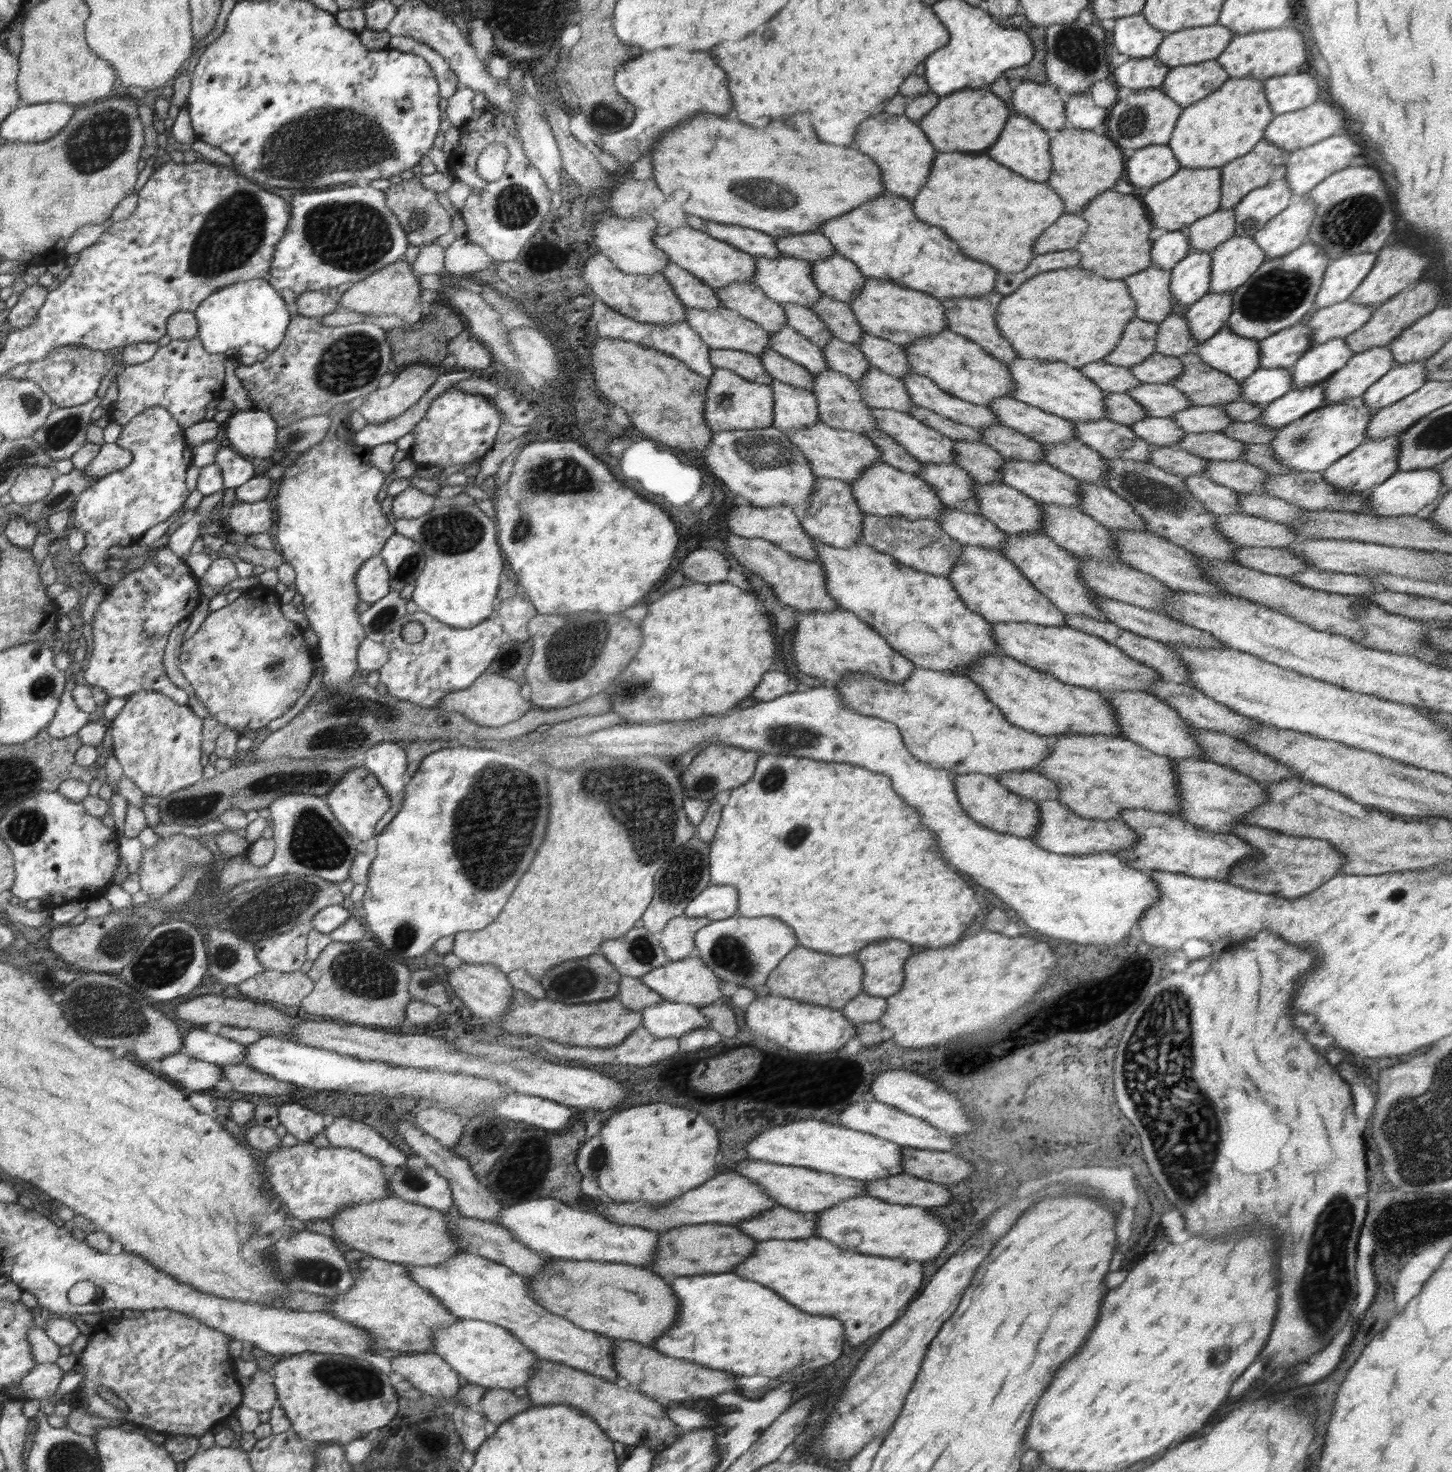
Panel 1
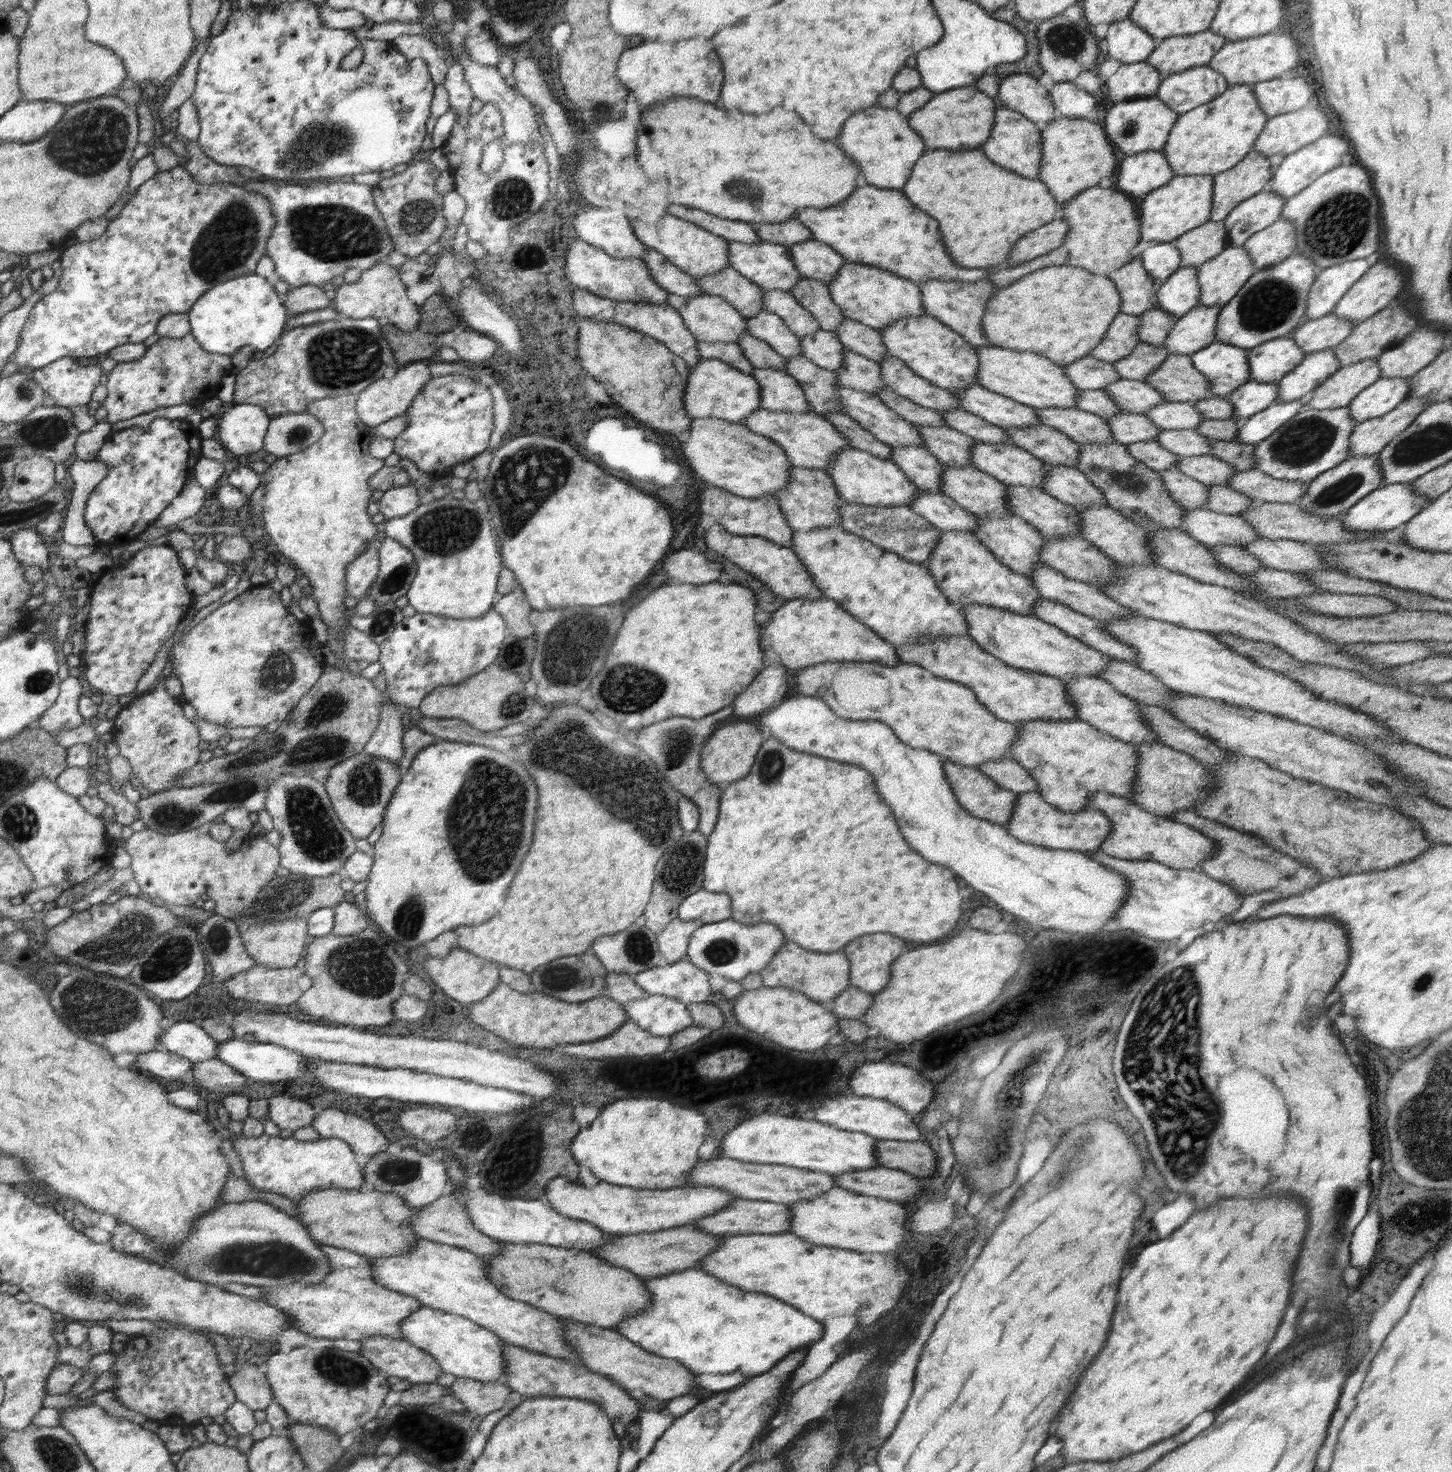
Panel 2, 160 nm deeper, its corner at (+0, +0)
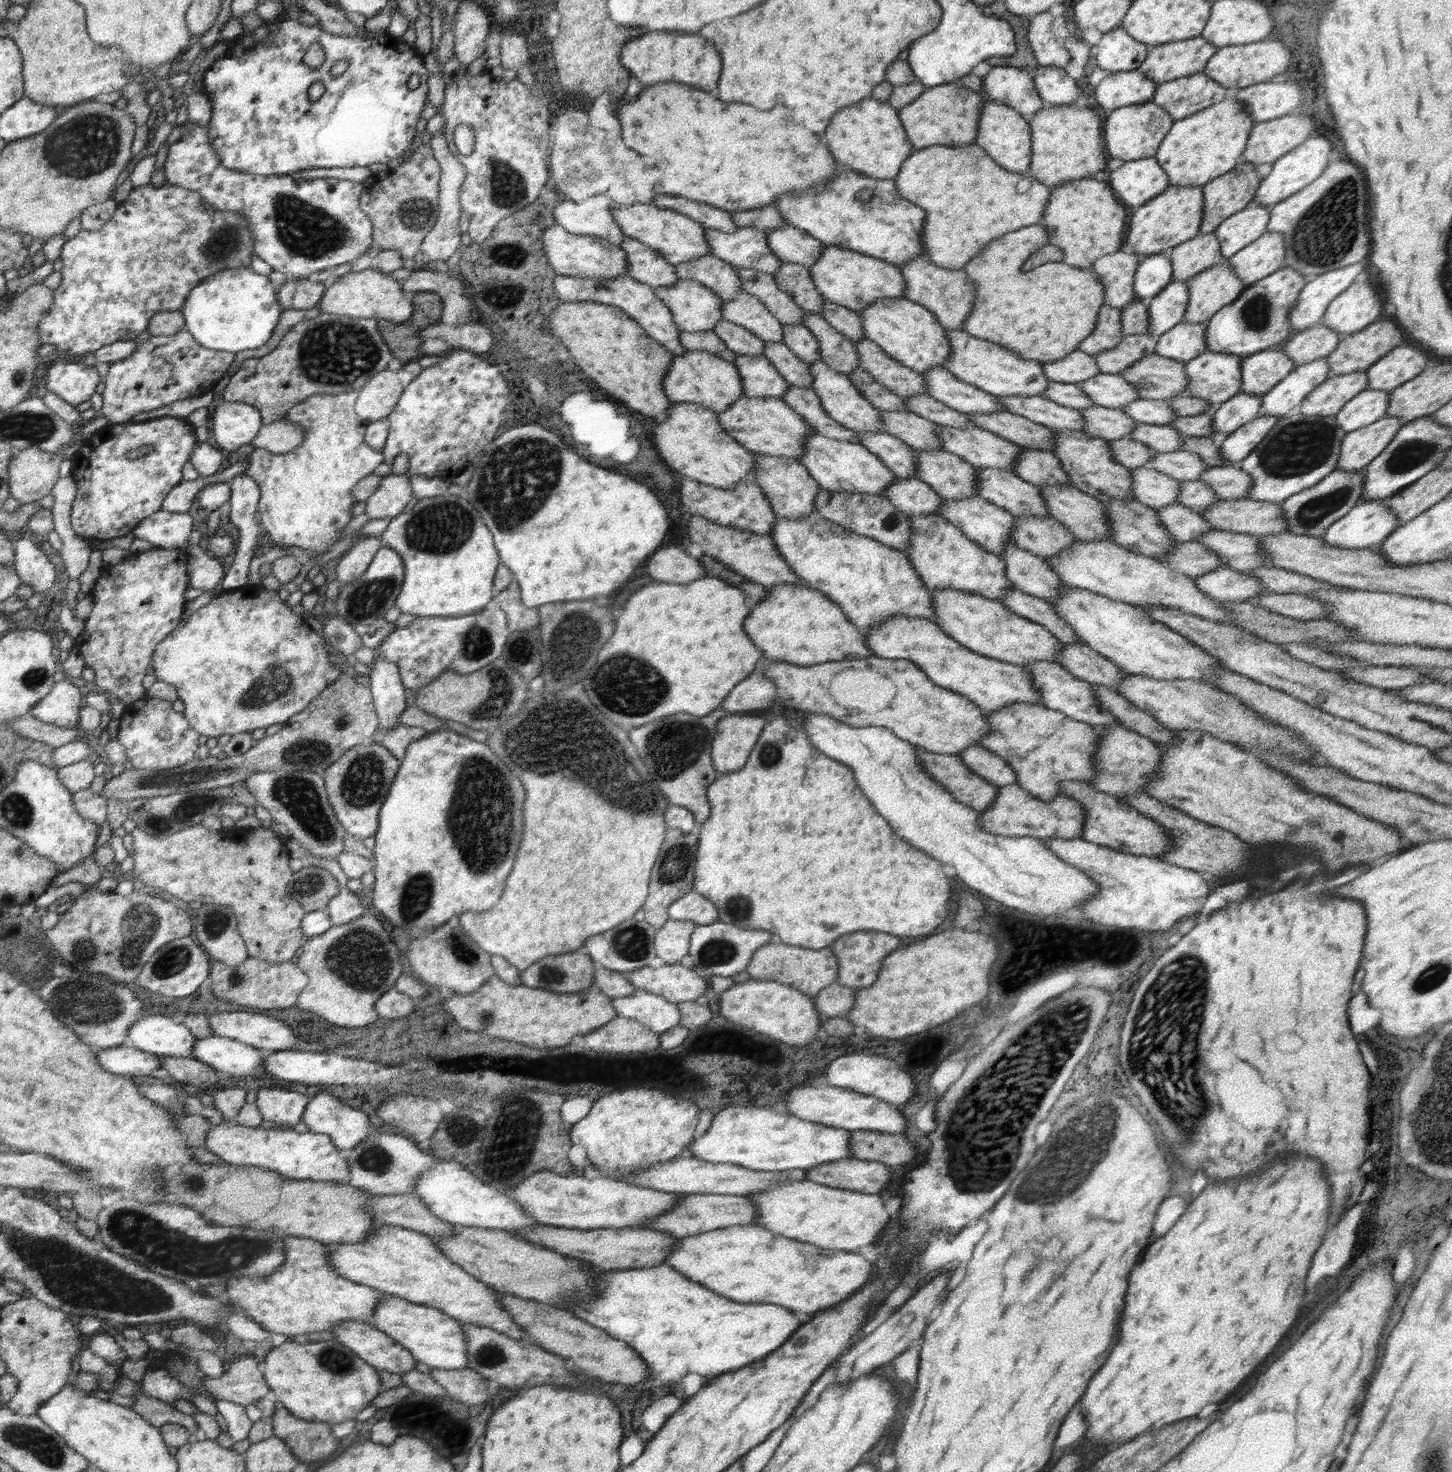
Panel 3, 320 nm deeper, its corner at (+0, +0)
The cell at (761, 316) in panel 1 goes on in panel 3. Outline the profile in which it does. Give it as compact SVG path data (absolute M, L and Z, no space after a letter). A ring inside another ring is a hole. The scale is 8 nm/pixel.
M712 254L678 263L675 265L675 273L679 279L693 280L706 285L723 301L729 301L740 291L744 291L735 267Z

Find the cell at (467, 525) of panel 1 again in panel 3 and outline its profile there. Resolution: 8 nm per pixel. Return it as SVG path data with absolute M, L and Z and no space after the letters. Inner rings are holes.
M444 491L440 496L419 500L407 512L391 518L386 531L379 536L383 547L395 549L403 557L406 566L406 579L399 592L395 606L401 614L454 617L483 611L492 600L492 580L498 568L498 552L494 548L494 534L482 524L476 508L458 495Z

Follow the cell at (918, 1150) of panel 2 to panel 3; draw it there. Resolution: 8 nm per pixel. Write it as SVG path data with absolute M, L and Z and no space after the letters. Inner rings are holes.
M850 1131L849 1151L858 1160L880 1162L890 1168L900 1167L916 1159L914 1143L902 1133Z

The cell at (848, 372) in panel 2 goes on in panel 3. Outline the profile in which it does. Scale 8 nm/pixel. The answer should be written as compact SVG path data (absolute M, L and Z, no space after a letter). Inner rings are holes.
M805 311L801 324L816 337L821 360L832 370L848 376L856 367L860 367L856 344L840 334L822 316Z

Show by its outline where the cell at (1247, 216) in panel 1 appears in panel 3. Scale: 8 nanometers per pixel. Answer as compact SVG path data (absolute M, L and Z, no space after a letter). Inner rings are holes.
M1248 205L1219 224L1214 233L1220 241L1222 256L1229 258L1252 244L1266 232L1272 206Z

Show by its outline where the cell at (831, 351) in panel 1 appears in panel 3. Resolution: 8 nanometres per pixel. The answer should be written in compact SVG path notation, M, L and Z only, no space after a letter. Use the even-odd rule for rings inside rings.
M783 325L783 344L804 362L822 361L816 337L804 325Z

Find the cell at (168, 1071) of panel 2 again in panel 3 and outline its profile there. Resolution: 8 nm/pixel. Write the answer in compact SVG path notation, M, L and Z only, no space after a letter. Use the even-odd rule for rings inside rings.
M123 1044L120 1047L102 1050L99 1053L99 1064L112 1074L122 1075L148 1075L160 1070L162 1059L160 1056L131 1048Z

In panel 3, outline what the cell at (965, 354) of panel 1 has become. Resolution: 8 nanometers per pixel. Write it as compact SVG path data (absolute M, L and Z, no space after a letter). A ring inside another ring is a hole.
M879 298L860 312L865 337L881 348L894 360L923 374L932 367L943 367L948 355L952 354L946 329L936 315L920 303L900 298Z

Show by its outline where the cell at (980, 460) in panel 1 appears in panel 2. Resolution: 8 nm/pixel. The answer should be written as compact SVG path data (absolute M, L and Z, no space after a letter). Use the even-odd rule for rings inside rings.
M914 425L920 431L923 446L934 458L951 467L973 466L971 448L976 441L974 438L948 426Z

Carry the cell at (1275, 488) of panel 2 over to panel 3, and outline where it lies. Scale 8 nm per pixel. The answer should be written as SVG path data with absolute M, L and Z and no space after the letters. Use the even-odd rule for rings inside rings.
M1235 464L1208 467L1199 480L1205 482L1222 500L1244 499L1253 483L1252 476Z

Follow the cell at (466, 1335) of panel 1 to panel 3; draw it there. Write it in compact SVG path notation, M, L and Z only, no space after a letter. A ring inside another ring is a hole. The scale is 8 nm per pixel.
M388 1295L375 1307L375 1314L369 1323L402 1344L408 1352L414 1353L417 1362L441 1369L467 1368L466 1332L463 1332L462 1324L455 1317L447 1316L439 1308Z

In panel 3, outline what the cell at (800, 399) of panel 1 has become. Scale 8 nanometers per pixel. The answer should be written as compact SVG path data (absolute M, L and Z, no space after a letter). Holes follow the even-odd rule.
M737 355L733 364L742 376L746 396L781 398L789 387L789 382L764 355Z

